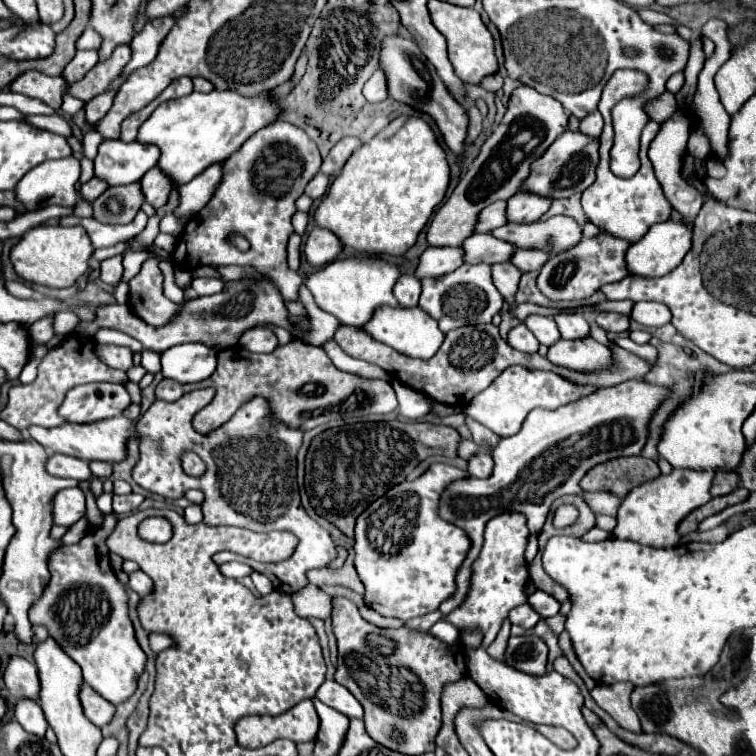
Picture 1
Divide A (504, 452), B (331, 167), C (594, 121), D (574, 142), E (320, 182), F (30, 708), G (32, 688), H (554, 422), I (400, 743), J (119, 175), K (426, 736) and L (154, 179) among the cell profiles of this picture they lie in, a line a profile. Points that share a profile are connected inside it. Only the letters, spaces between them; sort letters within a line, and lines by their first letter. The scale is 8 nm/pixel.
A H
B
C
D
E
F
G
I K
J
L

